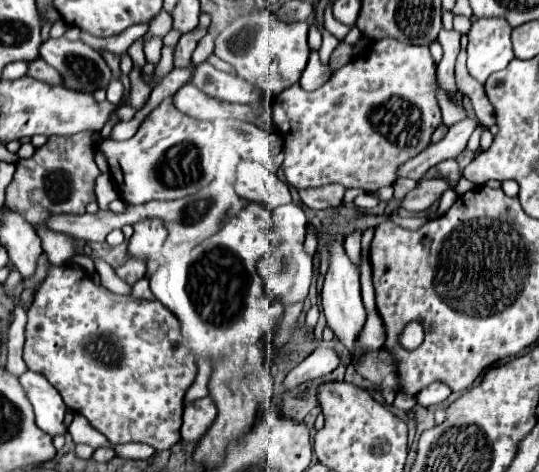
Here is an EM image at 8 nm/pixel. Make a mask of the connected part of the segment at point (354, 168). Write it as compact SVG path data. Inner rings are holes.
M386 37L374 41L364 53L334 71L322 87L306 91L300 83L294 83L278 93L272 101L272 121L284 139L286 181L296 189L342 183L344 187L374 191L392 185L398 163L404 163L428 147L434 129L442 123L440 107L434 95L434 79L436 65L428 45L410 45Z

